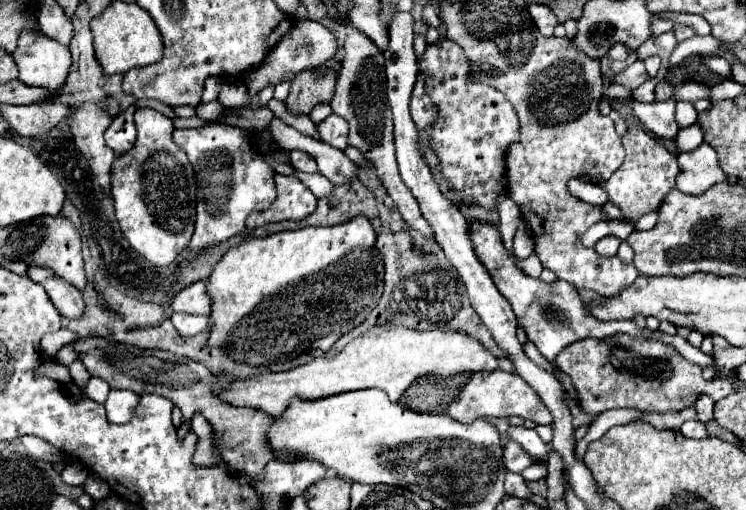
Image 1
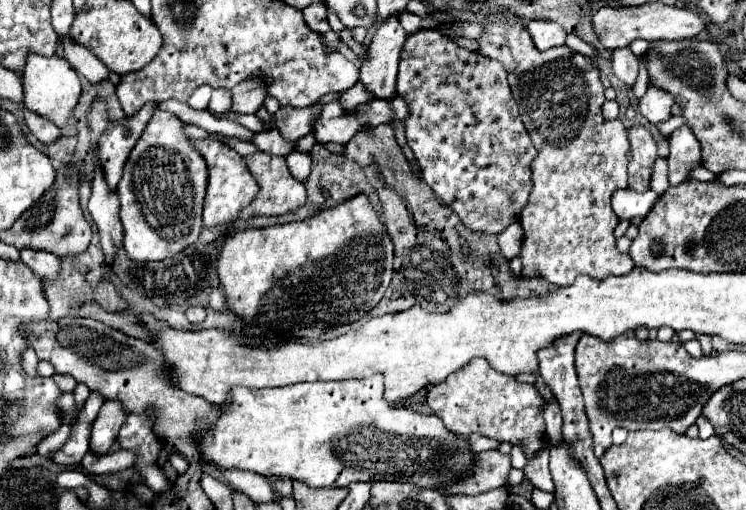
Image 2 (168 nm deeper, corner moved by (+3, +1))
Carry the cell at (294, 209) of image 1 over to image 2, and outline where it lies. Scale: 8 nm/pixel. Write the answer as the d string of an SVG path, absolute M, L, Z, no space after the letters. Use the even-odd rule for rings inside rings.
M255 151L251 155L245 155L243 159L245 159L249 173L253 175L253 179L259 185L259 193L247 207L241 209L240 217L242 219L248 219L253 215L285 215L285 213L299 209L301 205L305 205L305 201L307 201L305 185L299 183L297 179L293 179L293 175L289 173L289 167L285 163L285 157L275 157L269 153Z

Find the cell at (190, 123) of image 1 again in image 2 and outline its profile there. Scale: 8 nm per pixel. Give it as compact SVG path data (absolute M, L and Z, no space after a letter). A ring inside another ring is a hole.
M311 105L307 109L289 109L289 107L281 107L275 113L275 129L283 135L285 141L299 141L301 137L311 133L311 125L313 125L313 117L317 117L317 113L321 111L319 105Z

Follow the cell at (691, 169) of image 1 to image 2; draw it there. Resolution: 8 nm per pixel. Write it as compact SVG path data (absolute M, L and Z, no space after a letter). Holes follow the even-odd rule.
M687 125L675 129L669 141L669 183L679 185L689 179L689 171L701 161L701 147L697 145L697 137L693 137Z

